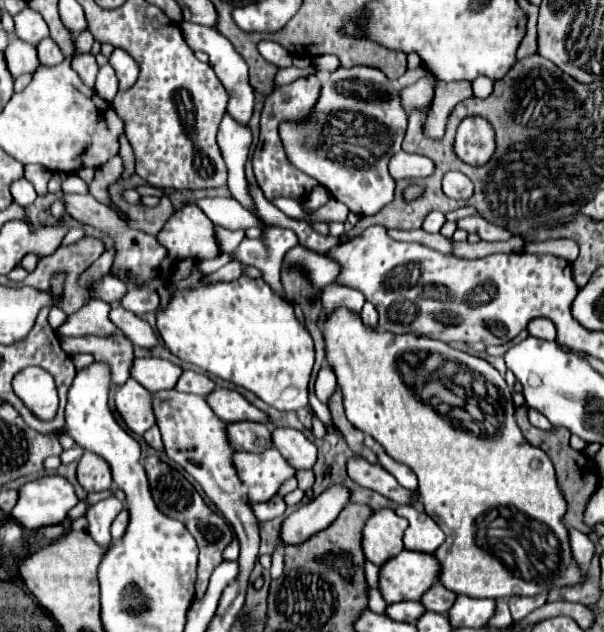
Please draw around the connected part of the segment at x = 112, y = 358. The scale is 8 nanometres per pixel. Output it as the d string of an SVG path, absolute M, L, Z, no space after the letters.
M124 333L98 339L98 337L64 337L61 339L62 349L69 355L80 353L92 353L98 363L106 363L110 367L110 377L116 387L126 383L130 377L130 359L132 355L132 343L126 339Z

